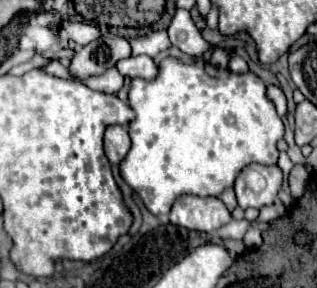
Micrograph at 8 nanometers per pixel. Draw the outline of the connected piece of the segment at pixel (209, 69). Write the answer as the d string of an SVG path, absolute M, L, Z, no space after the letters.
M174 57L162 59L154 79L132 79L128 105L136 117L128 125L132 147L120 163L122 179L138 193L152 215L164 215L180 195L218 197L234 185L236 175L250 163L274 165L278 161L278 141L284 137L284 123L268 99L266 81L252 73L232 73L208 61L184 63Z

